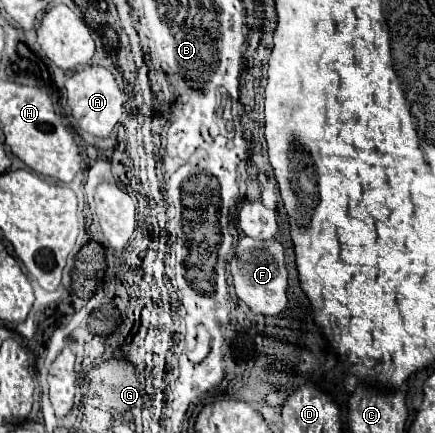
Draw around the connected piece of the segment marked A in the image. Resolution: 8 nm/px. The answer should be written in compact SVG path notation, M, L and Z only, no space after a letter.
M89 66L89 68L69 76L65 82L65 88L67 88L67 96L69 96L67 104L71 108L71 114L77 120L77 124L83 124L81 130L91 136L97 136L97 138L111 136L113 128L119 124L119 118L125 110L125 94L117 86L113 74L101 66Z

